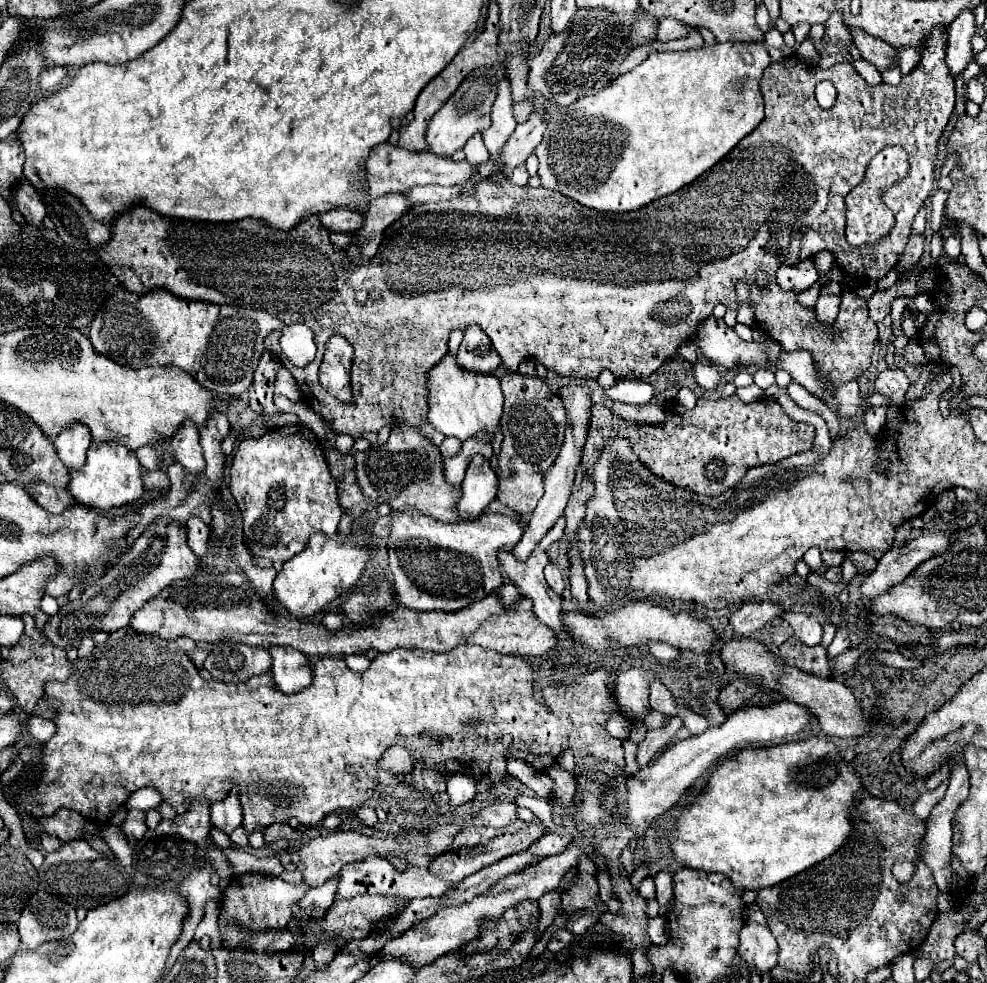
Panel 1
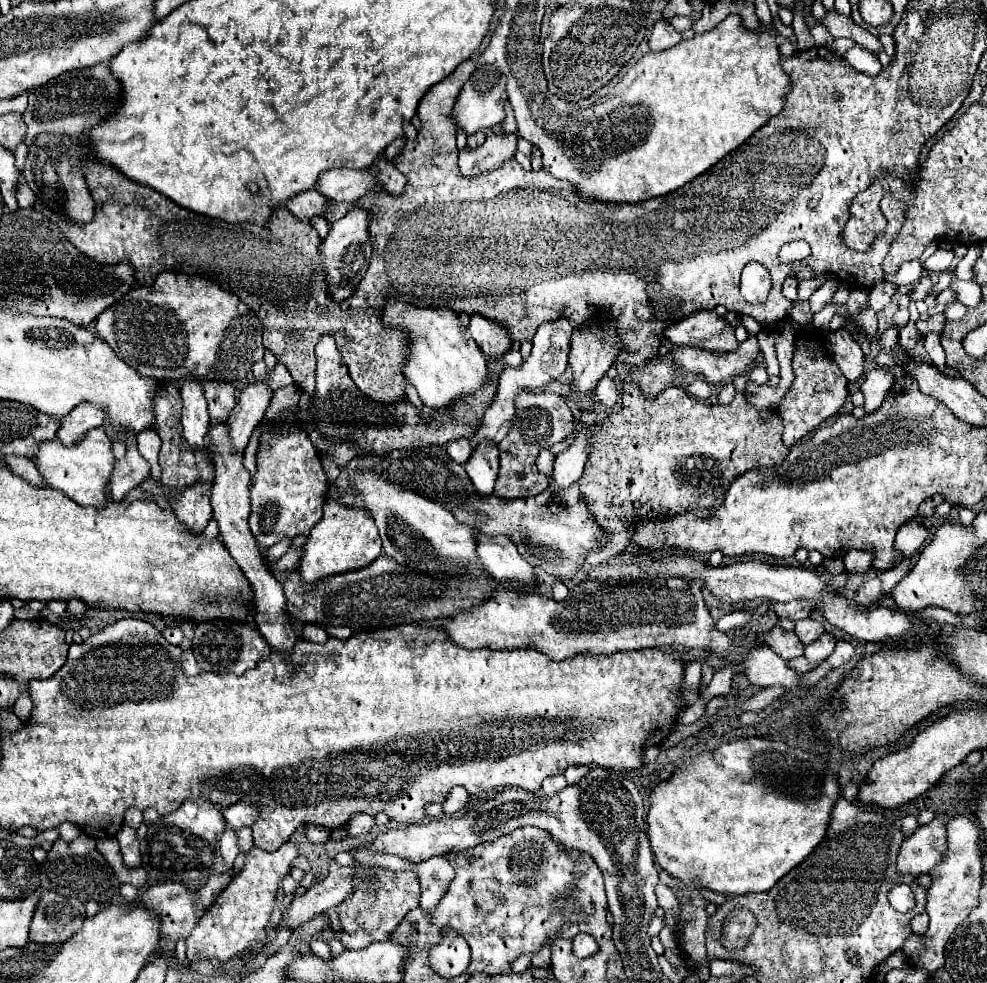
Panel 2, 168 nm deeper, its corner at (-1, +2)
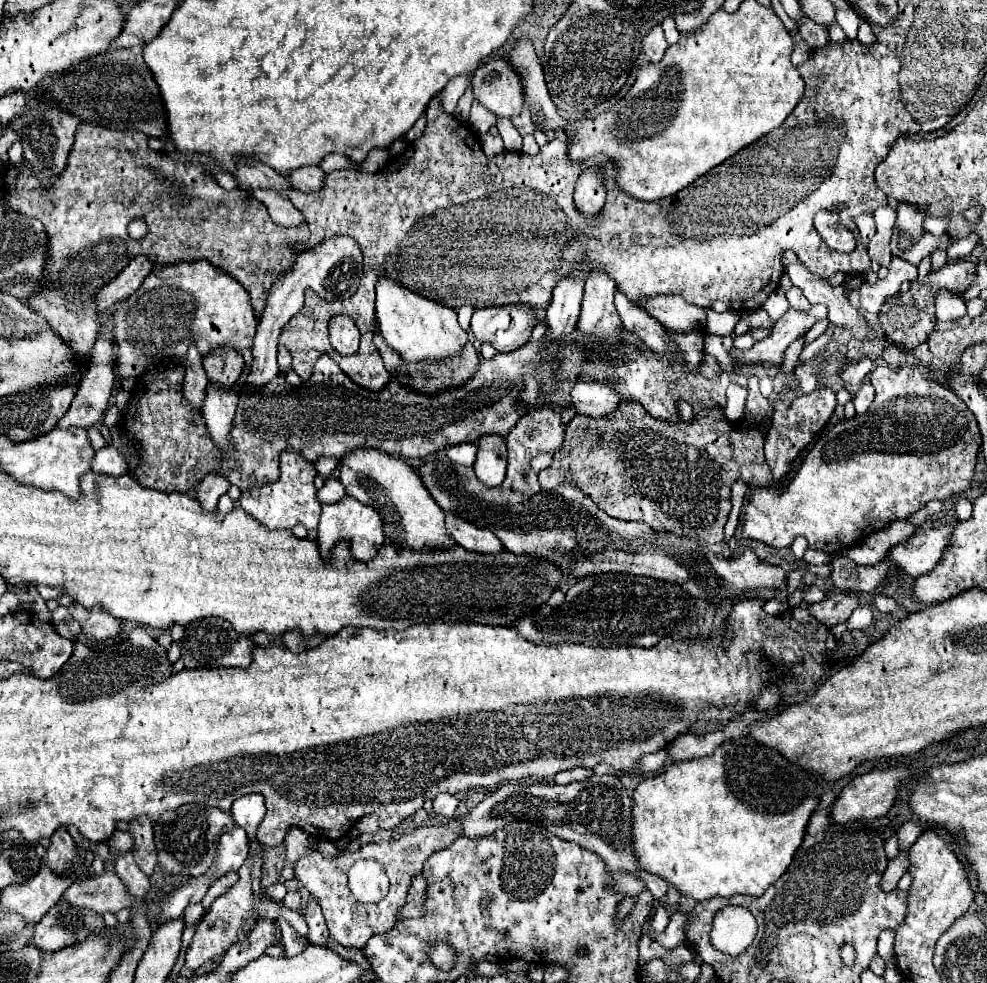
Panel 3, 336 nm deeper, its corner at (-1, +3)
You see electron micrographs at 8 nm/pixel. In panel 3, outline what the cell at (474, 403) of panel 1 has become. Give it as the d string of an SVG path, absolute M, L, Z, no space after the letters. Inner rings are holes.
M380 275L376 281L376 321L384 335L384 341L406 361L434 361L460 353L468 341L468 333L458 325L456 311L432 299L408 291L388 275Z

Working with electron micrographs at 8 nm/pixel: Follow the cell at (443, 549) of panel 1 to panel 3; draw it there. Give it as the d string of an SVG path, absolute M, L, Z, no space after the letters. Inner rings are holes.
M352 449L350 457L338 459L338 469L340 483L344 485L346 493L380 513L386 541L410 549L454 545L446 535L444 511L436 505L436 501L424 489L418 473L404 459L380 453L378 449Z

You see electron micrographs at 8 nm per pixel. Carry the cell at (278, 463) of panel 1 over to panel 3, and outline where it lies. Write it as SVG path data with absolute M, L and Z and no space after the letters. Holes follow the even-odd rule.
M286 451L280 457L280 471L282 473L276 483L268 483L262 487L252 487L252 489L242 491L240 507L246 513L250 513L254 519L258 519L262 525L266 525L268 529L292 529L298 523L302 523L306 529L316 529L322 505L316 499L314 463L306 461L294 451Z

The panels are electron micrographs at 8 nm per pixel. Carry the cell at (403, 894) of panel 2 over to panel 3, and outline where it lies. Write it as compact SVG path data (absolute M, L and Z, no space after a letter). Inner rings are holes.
M452 819L442 825L418 827L396 841L382 841L382 843L368 843L360 847L356 853L342 853L336 861L328 861L320 851L308 851L294 863L296 879L318 899L330 935L342 943L344 947L358 947L362 949L372 935L386 933L398 921L398 913L404 907L406 893L414 875L418 875L424 867L424 861L438 849L452 845L460 837L460 829L456 829L456 821ZM360 861L360 893L362 891L380 891L378 901L358 899L354 897L348 885L348 871L352 863Z

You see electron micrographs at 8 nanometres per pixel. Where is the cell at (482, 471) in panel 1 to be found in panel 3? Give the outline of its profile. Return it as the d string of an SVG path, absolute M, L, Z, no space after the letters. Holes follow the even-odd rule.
M484 435L478 441L478 457L474 463L476 477L488 485L498 487L506 477L506 441L500 435Z

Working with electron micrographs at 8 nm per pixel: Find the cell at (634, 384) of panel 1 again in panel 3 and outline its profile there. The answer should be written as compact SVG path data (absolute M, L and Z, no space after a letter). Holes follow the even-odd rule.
M578 381L570 391L570 403L580 415L604 417L618 405L618 397L608 385L596 381Z

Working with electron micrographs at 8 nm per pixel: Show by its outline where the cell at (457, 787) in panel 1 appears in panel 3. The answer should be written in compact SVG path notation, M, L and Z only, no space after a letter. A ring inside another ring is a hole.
M440 793L440 795L434 799L434 813L436 813L436 815L442 815L442 817L454 817L456 805L458 805L458 799L456 799L454 795Z

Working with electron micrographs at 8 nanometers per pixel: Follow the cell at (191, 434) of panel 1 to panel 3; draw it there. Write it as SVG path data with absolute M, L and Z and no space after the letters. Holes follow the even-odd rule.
M190 345L188 347L188 353L186 353L186 377L184 377L184 397L186 401L200 411L202 407L202 401L204 401L204 393L206 393L206 385L208 385L208 377L204 373L204 367L202 367L202 357L196 349L196 345Z

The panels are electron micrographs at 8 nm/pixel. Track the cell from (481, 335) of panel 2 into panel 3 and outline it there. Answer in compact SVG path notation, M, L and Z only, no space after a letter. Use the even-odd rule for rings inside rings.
M498 305L474 309L470 329L482 343L490 343L498 353L508 353L530 341L534 325L536 309L530 305Z

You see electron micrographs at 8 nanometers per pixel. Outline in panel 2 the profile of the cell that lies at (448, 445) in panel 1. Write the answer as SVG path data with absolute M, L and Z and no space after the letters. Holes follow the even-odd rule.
M460 438L460 440L452 440L446 444L446 452L448 456L458 462L458 464L466 464L470 454L472 454L472 446L470 446L470 438Z

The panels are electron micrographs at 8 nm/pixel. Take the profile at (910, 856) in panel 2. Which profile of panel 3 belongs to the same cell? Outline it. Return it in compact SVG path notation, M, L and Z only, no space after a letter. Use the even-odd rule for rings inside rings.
M900 853L896 859L892 859L886 867L886 871L882 873L882 881L880 881L880 889L892 891L896 889L896 883L900 881L900 877L908 871L908 853Z

